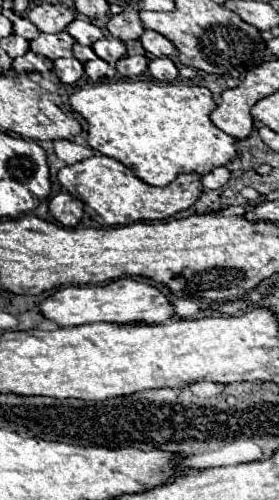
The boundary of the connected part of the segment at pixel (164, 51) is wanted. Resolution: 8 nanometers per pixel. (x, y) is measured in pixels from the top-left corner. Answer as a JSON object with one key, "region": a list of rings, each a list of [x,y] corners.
{"region":[[[144,30],[142,46],[144,46],[146,52],[150,52],[154,56],[172,56],[176,52],[174,44],[168,38],[164,38],[162,34],[154,32],[154,30]]]}

